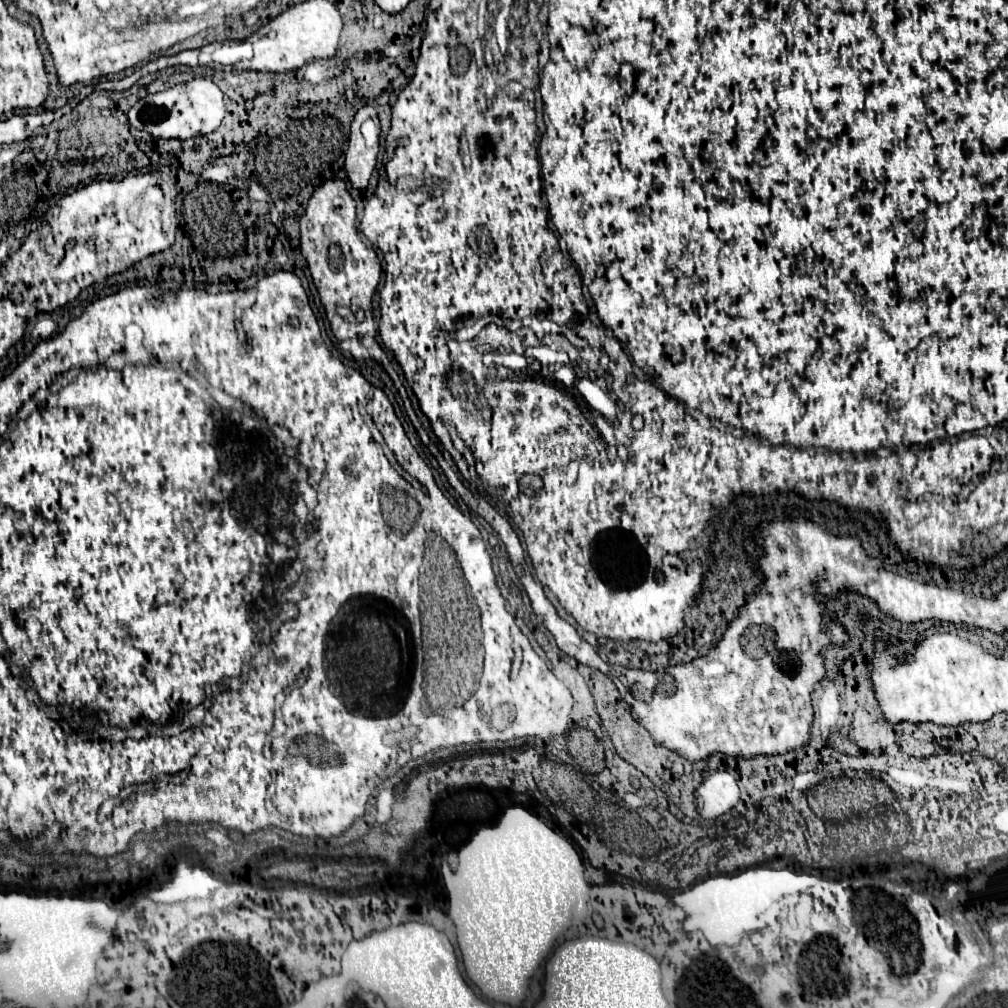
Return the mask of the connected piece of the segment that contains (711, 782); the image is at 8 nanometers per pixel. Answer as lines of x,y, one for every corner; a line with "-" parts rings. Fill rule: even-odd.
714,772
696,790
698,812
702,818
714,820
730,812
740,800
736,778
730,772

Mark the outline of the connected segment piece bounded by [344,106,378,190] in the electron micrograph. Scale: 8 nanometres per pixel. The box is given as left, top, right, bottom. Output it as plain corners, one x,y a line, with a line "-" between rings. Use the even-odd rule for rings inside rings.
362,106
354,120
352,120
352,128
350,128
350,138
348,138
348,152
346,152
346,174
348,180
354,188
364,190
368,186
368,180
372,176
372,170
376,166
376,148
368,148
364,142
364,136
360,132
362,122
370,116
372,108
370,106

